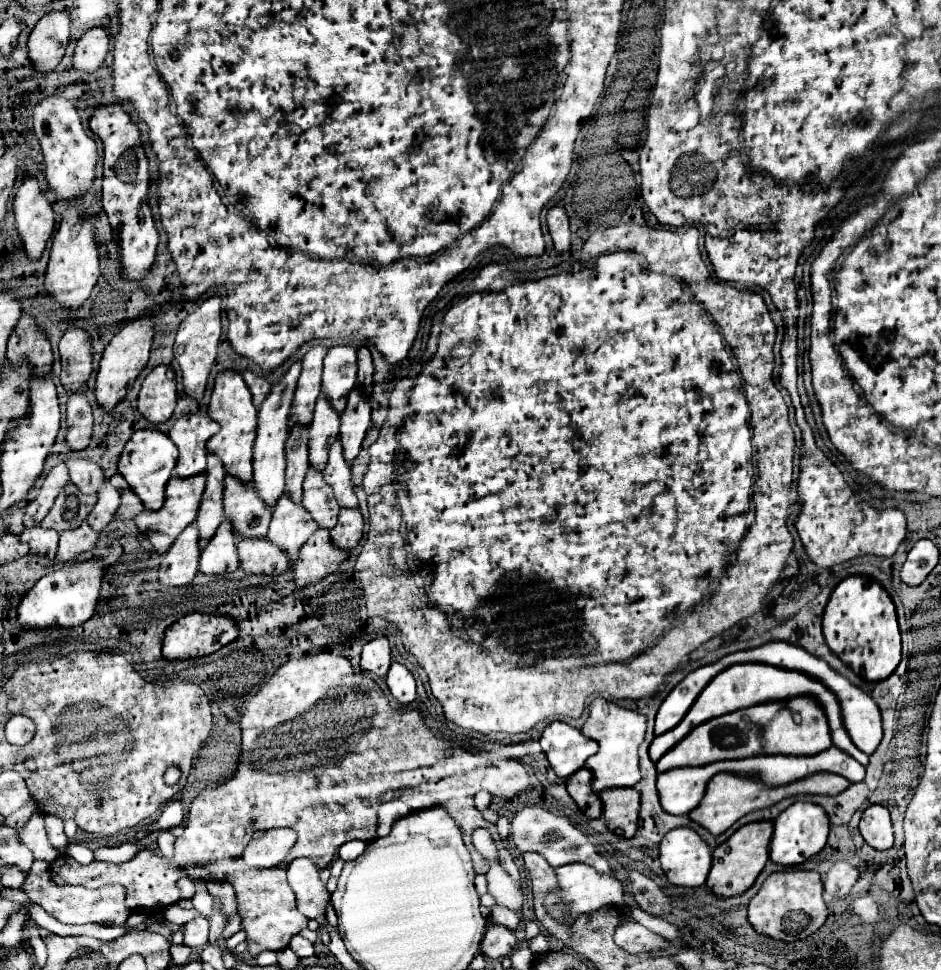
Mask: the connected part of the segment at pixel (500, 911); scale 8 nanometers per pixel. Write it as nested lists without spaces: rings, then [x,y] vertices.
[[[494,905],[490,909],[490,917],[492,917],[492,923],[500,923],[504,927],[510,927],[510,929],[516,929],[518,927],[518,917],[512,909],[508,907],[502,907],[502,905]]]

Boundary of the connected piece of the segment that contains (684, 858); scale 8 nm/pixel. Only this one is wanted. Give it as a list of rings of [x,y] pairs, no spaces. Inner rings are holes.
[[[676,827],[660,841],[660,863],[670,883],[700,887],[712,867],[712,849],[690,827]]]

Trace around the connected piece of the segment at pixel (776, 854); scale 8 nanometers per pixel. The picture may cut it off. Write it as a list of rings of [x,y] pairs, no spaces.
[[[796,801],[774,819],[770,859],[780,865],[798,865],[822,851],[828,839],[828,831],[830,831],[830,819],[824,807],[810,803],[810,801]]]

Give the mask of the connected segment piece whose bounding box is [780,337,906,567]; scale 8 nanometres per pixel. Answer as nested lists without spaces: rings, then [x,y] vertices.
[[[786,337],[782,341],[782,373],[780,383],[788,389],[792,397],[792,405],[796,409],[796,423],[802,429],[804,445],[800,459],[800,477],[798,477],[798,493],[800,493],[800,515],[796,519],[796,531],[804,543],[804,549],[812,561],[820,567],[834,567],[842,561],[848,561],[858,555],[882,555],[890,557],[896,553],[900,541],[906,537],[906,517],[900,509],[874,509],[874,507],[858,507],[858,497],[852,487],[844,481],[838,467],[818,449],[812,429],[804,417],[804,409],[800,405],[800,395],[796,389],[798,379],[798,345],[796,337]]]

